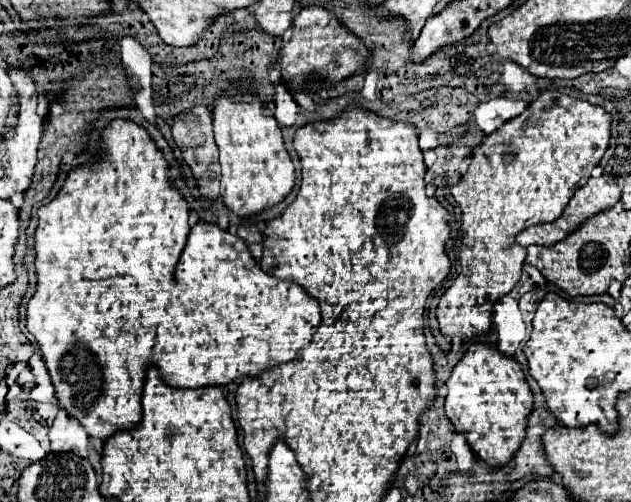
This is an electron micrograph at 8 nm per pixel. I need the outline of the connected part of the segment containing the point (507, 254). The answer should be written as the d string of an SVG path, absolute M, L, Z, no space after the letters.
M547 90L547 92L541 92L539 98L537 98L535 102L531 102L529 108L527 108L521 116L517 116L517 118L505 122L499 130L495 130L495 134L487 136L487 138L483 140L483 144L479 144L479 146L473 150L473 160L471 160L471 164L469 164L467 174L463 174L461 180L459 180L455 186L451 186L451 196L455 198L455 202L459 204L459 208L461 208L461 212L463 212L463 214L461 214L461 244L459 244L461 274L455 278L453 286L441 296L439 306L437 306L439 330L441 330L443 336L475 338L475 336L483 336L483 334L489 332L491 322L493 322L493 320L491 320L491 318L493 318L493 312L491 312L491 310L493 310L493 306L499 302L499 298L505 296L505 294L509 294L509 292L513 290L513 286L519 282L521 270L523 270L523 260L525 260L525 256L527 256L527 250L525 250L525 248L513 248L515 236L517 236L521 230L529 228L529 226L543 224L543 222L553 222L553 220L557 220L557 218L561 216L561 212L565 210L565 206L567 206L567 202L571 200L571 196L575 194L575 190L579 190L581 186L587 184L587 180L589 180L589 176L591 176L591 170L601 162L601 158L603 158L603 154L605 154L607 146L609 146L609 128L611 128L611 116L609 116L601 106L593 106L593 104L583 102L583 100L579 100L579 98L565 96L565 94L561 94L561 92L557 92L557 90Z

